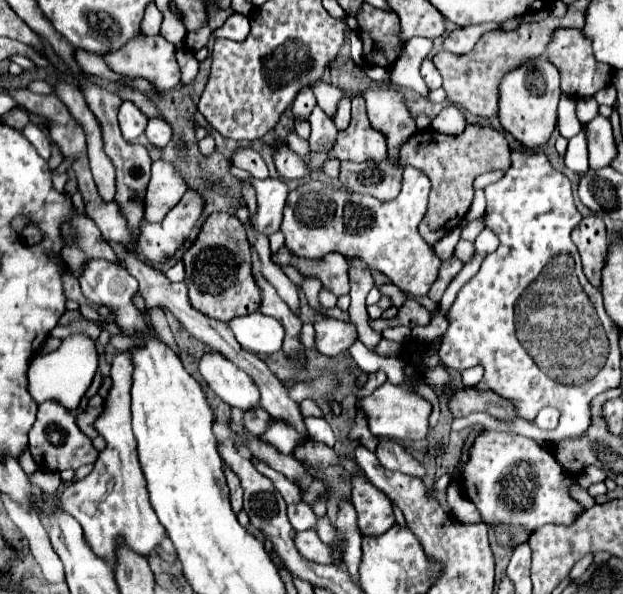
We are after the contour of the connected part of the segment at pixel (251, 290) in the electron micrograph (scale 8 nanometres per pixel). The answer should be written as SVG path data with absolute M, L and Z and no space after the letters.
M213 213L205 221L197 241L183 255L185 283L189 287L189 301L201 313L231 321L255 313L261 307L261 289L251 273L251 243L245 225L231 213Z

